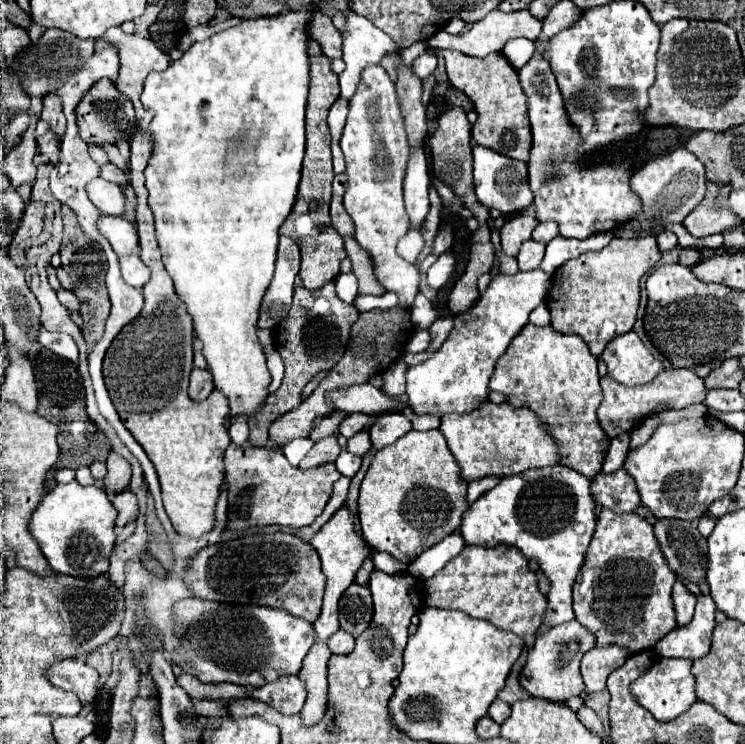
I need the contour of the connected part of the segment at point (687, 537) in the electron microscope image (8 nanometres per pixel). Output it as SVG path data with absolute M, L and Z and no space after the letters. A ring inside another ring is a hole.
M659 520L655 522L655 536L669 562L669 568L695 584L707 578L707 540L699 534L697 524L687 520Z

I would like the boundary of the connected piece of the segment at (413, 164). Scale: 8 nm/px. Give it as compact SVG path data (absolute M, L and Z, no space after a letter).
M421 148L411 150L409 162L407 162L407 176L405 176L405 208L411 220L411 228L421 228L427 212L429 212L429 170L427 160Z

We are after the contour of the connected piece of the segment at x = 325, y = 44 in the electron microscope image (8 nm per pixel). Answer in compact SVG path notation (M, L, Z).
M323 12L313 14L313 24L309 24L309 34L321 44L325 56L341 58L341 32L333 26L331 18Z

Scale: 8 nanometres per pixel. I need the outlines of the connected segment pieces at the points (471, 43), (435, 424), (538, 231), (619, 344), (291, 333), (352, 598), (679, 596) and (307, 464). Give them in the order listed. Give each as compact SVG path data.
M491 10L483 20L475 22L471 26L471 30L467 30L463 36L451 36L447 34L445 30L439 30L435 36L431 36L427 40L427 44L431 48L449 48L449 50L459 50L461 54L467 54L467 56L477 56L477 58L483 58L483 56L489 56L491 52L501 52L503 46L513 40L513 38L527 38L527 40L537 40L541 34L541 20L533 18L529 10L521 10L521 12L511 12L511 14L505 14L501 10Z
M409 406L403 408L403 414L413 422L415 430L433 430L433 428L439 428L439 424L441 424L439 416L417 416L411 412Z
M539 222L537 228L533 230L533 240L547 244L547 242L551 242L557 234L559 234L559 230L557 230L557 224L555 224L555 222Z
M635 332L615 336L603 350L607 374L625 386L641 386L659 376L665 366L641 342Z
M335 282L325 284L319 290L305 290L305 288L295 288L293 294L293 304L287 314L287 318L281 322L279 328L275 328L275 344L277 350L285 362L285 378L283 386L279 392L269 394L265 406L257 416L249 420L249 442L253 446L267 446L269 440L269 426L289 410L297 408L303 398L301 392L305 384L319 372L331 370L345 354L345 346L349 340L349 330L353 322L359 318L359 312L353 304L345 304L343 300L339 302L335 294Z
M351 584L339 600L339 622L345 632L357 638L373 618L373 600L367 586Z
M677 580L673 586L673 602L677 612L677 622L681 626L689 624L689 620L692 620L694 615L697 597L687 590L687 586L681 580Z
M333 434L315 442L311 452L301 460L299 468L313 468L323 463L335 462L342 448L338 443L338 435Z

